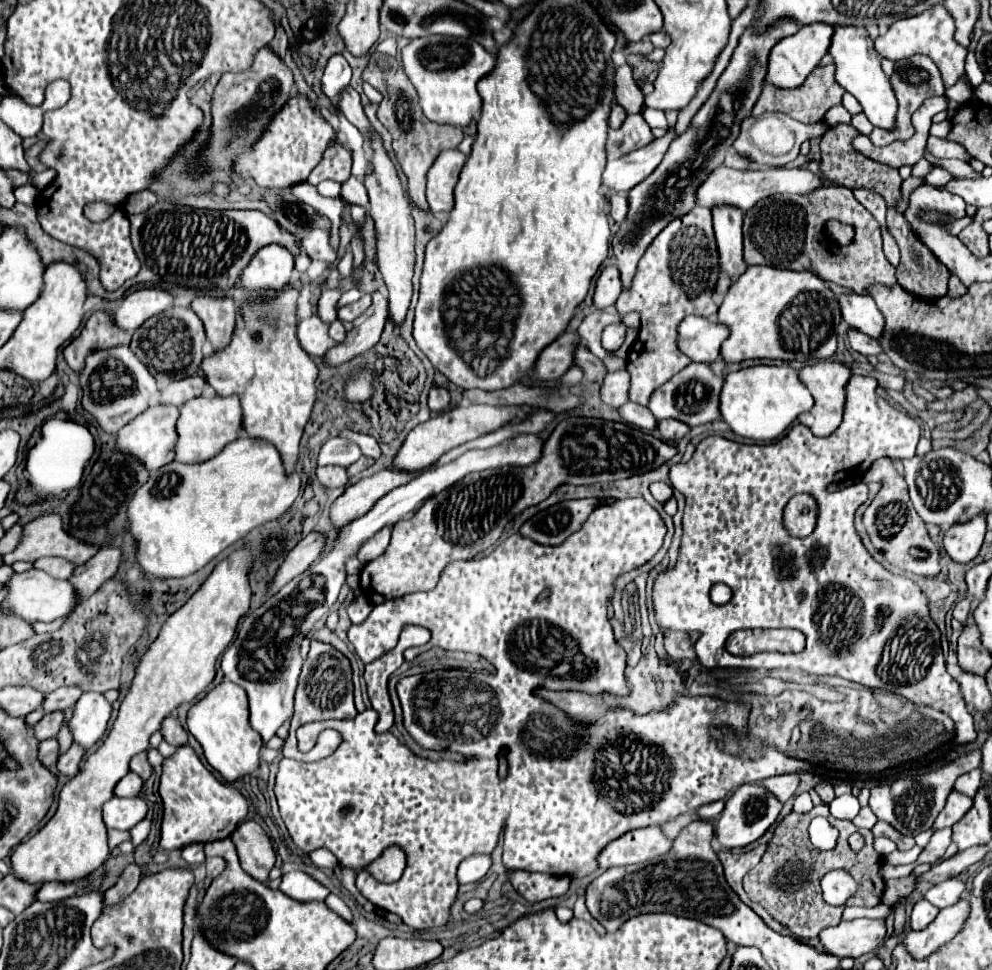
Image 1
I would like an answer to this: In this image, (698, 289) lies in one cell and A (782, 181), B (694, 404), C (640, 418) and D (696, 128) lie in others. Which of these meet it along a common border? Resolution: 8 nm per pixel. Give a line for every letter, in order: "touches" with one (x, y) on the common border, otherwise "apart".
A: touches (703, 206)
B: touches (666, 381)
C: touches (636, 402)
D: touches (651, 242)

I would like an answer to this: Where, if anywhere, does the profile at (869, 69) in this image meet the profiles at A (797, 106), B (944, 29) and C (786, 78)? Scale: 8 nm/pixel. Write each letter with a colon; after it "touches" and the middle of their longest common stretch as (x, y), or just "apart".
A: touches (835, 78)
B: touches (876, 49)
C: touches (830, 39)

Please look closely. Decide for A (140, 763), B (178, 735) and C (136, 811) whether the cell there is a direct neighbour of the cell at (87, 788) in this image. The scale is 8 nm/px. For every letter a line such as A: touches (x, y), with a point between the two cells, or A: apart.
A: touches (132, 757)
B: touches (164, 719)
C: touches (101, 812)

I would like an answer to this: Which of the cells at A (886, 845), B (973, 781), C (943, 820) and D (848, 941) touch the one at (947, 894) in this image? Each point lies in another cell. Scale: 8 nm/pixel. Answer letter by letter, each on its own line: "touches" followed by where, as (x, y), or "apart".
A: apart
B: apart
C: apart
D: apart

